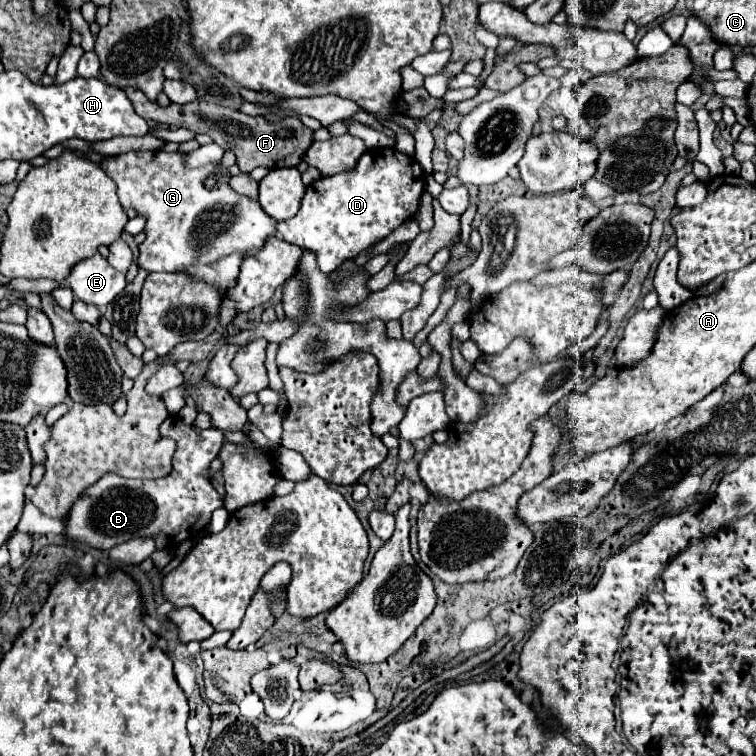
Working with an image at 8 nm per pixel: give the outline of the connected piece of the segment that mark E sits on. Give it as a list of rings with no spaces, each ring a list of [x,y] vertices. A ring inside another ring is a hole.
[[[99,253],[79,261],[67,281],[79,301],[97,307],[105,307],[125,289],[125,275],[115,271]]]

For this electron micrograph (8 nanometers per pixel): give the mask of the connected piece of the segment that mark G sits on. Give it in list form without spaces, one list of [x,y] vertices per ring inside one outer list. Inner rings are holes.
[[[155,149],[155,151],[129,151],[129,153],[105,157],[99,165],[117,183],[117,195],[123,209],[131,207],[137,211],[137,215],[147,219],[147,225],[143,229],[147,237],[139,245],[137,263],[149,273],[153,271],[187,273],[195,281],[217,287],[221,299],[225,299],[227,291],[237,283],[241,261],[249,255],[255,255],[269,237],[277,235],[275,229],[277,221],[265,215],[265,211],[261,211],[261,205],[257,201],[231,189],[229,171],[219,173],[221,161],[191,169],[185,165],[185,153],[181,151],[167,153],[165,149]],[[209,175],[217,175],[217,183],[213,189],[207,189],[203,185]]]

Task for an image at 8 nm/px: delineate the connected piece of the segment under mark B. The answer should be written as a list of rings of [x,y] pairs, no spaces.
[[[169,415],[159,427],[159,435],[177,443],[171,473],[161,479],[125,479],[115,473],[103,475],[93,487],[85,489],[69,509],[63,529],[67,539],[109,551],[129,539],[151,537],[157,549],[167,549],[195,537],[207,527],[211,513],[223,507],[223,497],[215,491],[209,477],[209,465],[225,443],[223,433],[185,425],[177,415]]]

